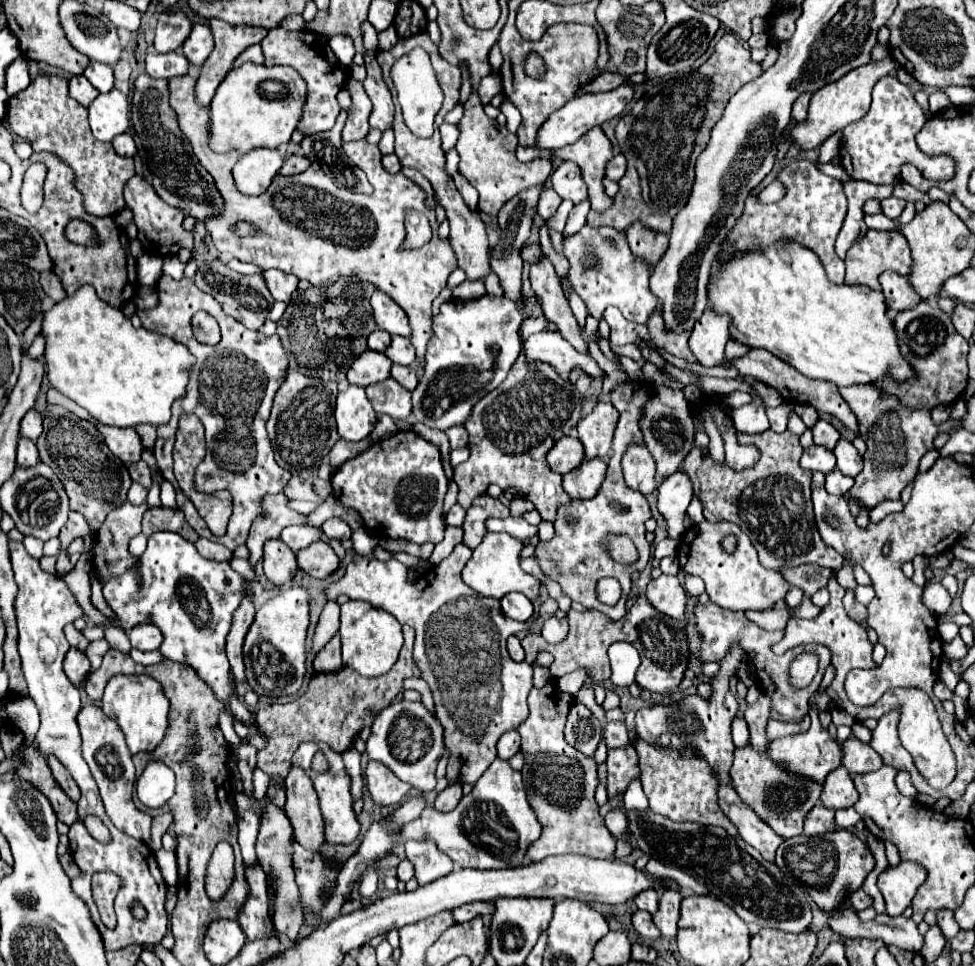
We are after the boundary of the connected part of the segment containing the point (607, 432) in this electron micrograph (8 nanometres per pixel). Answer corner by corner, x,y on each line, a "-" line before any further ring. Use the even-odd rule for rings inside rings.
598,401
590,415
580,419
578,423
578,439
584,445
584,453
588,459
606,457
612,445
612,437
618,425
620,413
608,401

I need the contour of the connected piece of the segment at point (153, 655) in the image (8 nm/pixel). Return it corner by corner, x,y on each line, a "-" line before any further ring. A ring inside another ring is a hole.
132,648
129,655
136,663
143,666
157,664
161,662
164,658
159,650
152,652
142,652
138,649

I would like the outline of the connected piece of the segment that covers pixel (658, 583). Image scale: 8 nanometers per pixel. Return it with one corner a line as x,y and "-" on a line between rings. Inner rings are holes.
660,575
658,579
650,581
646,587
646,599
660,613
672,619
684,619
686,591
676,575

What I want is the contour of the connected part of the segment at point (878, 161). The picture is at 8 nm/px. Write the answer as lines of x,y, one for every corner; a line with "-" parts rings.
890,75
878,79
872,89
872,105
868,113
842,131
840,153
848,157
848,161
840,161
842,167
852,179
864,179
884,185
900,181
900,167
904,163
918,165
918,169
930,179
950,179
954,175
954,163
950,161
950,157
924,155
914,141
916,133
922,129
922,121
926,121
926,117
922,115
920,105
916,103
912,91
906,89
906,85

